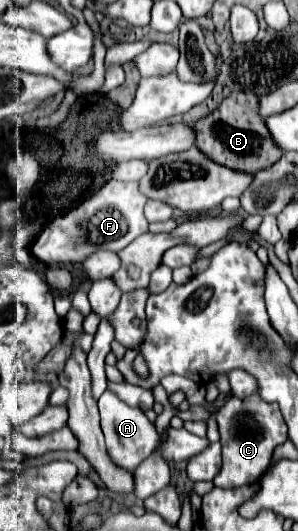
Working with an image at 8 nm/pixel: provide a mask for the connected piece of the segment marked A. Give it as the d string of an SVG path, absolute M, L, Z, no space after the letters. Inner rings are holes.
M105 392L99 400L99 414L101 414L101 430L105 434L105 444L111 460L125 468L135 470L159 444L159 434L155 426L149 422L149 418L139 408L127 406L123 400L119 400L113 392Z

